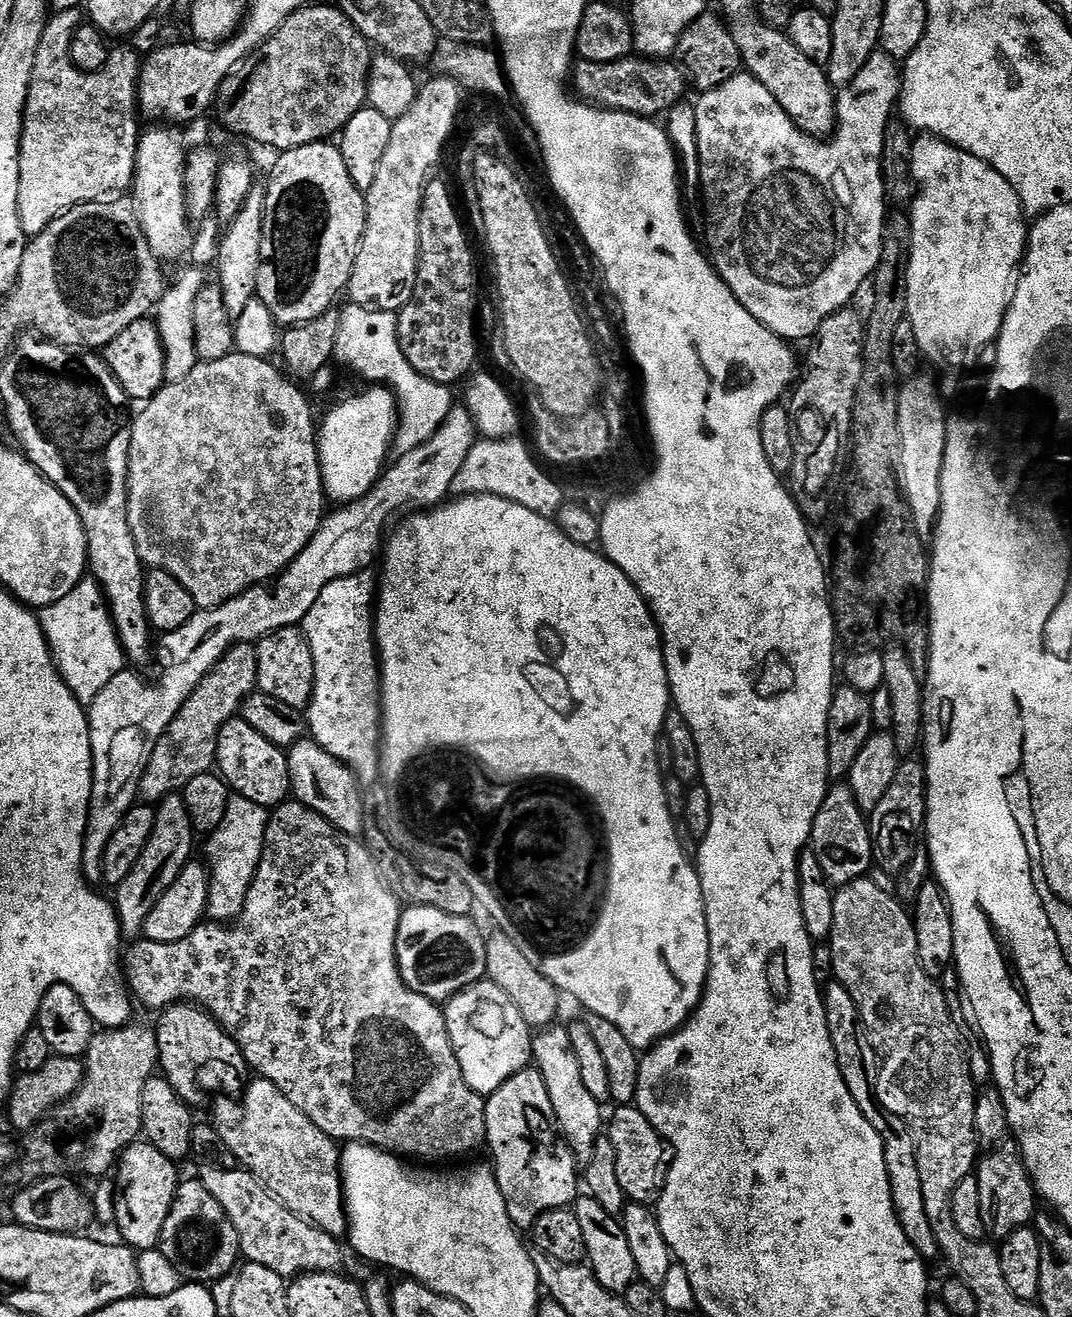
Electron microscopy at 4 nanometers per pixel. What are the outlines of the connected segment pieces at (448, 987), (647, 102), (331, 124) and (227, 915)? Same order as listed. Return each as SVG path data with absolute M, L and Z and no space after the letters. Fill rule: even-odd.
M408 906L400 913L400 925L396 931L396 965L400 971L400 978L402 982L410 990L414 990L418 994L424 996L428 1000L435 1000L437 1002L447 1002L460 993L463 988L468 988L471 984L476 984L479 980L485 979L488 975L486 970L486 946L484 941L486 939L485 933L480 933L480 928L475 924L475 919L472 916L455 916L454 914L446 914L437 908L430 908L428 906Z
M625 58L605 64L580 60L570 72L571 87L572 84L576 87L575 95L602 108L611 108L617 112L634 112L645 118L659 117L659 112L660 115L667 113L669 108L685 99L686 77L675 63L649 58L632 59Z
M339 7L299 8L224 79L216 94L214 116L216 112L226 131L245 136L256 144L276 148L277 153L327 141L335 137L346 126L346 122L358 114L360 108L365 107L368 98L368 65L372 57L368 41L357 32L350 18L346 18Z
M233 795L226 806L225 817L211 833L208 844L207 867L210 869L208 881L207 919L212 922L231 922L242 910L246 894L264 853L264 831L268 828L269 809L258 806L246 798Z

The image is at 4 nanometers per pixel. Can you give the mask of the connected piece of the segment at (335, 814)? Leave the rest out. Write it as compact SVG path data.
M305 738L287 749L288 777L292 787L291 795L299 803L322 814L337 830L348 836L359 837L366 827L364 820L364 800L360 797L362 785L355 774L334 754L326 754L317 740Z

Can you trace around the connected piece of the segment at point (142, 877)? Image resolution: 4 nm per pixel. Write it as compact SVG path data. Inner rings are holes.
M183 795L168 796L160 801L156 808L154 834L150 834L150 842L146 842L146 850L142 850L142 858L126 874L126 878L115 889L114 907L120 919L120 930L125 937L136 938L143 933L146 918L150 918L150 910L158 906L158 898L170 890L170 886L178 878L180 871L193 859L192 856L191 816L187 812Z

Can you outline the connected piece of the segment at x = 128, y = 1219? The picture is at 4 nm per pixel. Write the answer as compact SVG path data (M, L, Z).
M137 1142L120 1153L118 1161L118 1195L114 1228L120 1231L119 1239L137 1253L151 1252L159 1245L166 1214L170 1214L176 1201L177 1165L162 1150L147 1142Z

